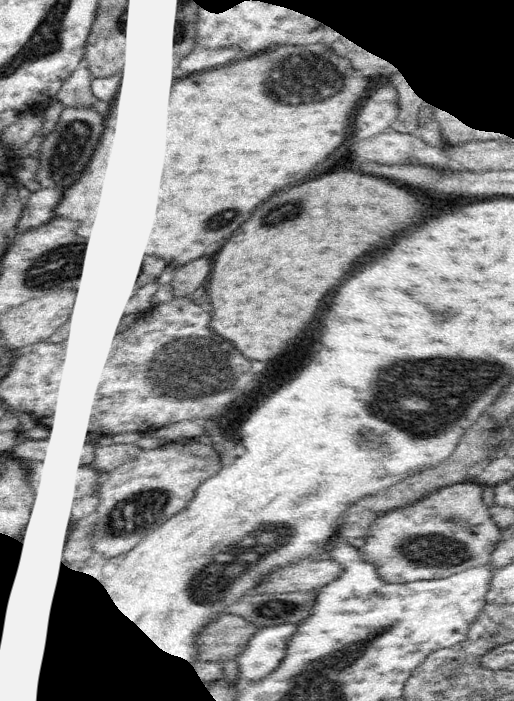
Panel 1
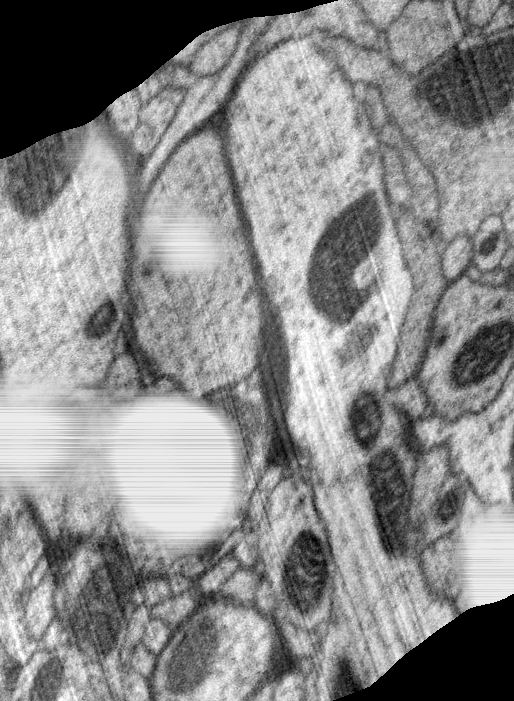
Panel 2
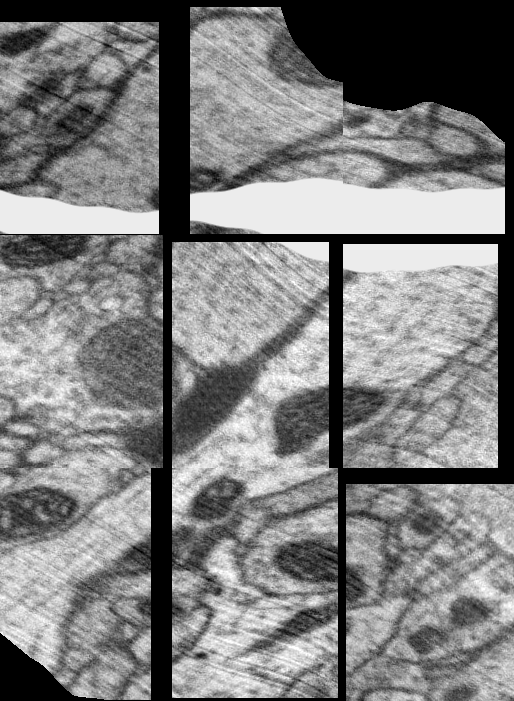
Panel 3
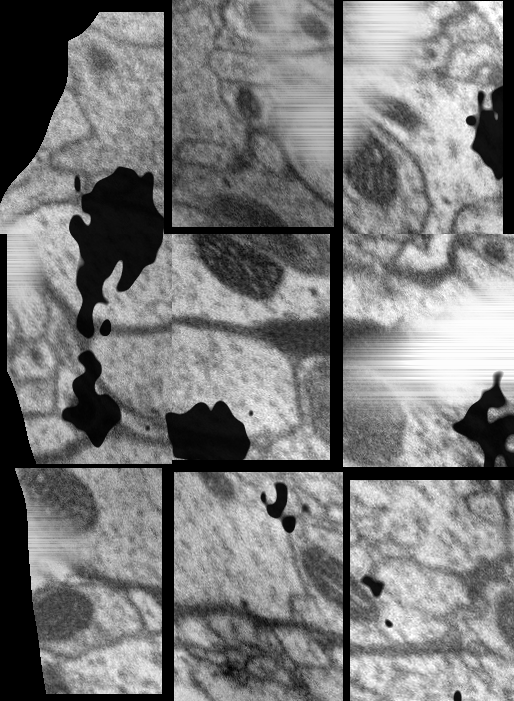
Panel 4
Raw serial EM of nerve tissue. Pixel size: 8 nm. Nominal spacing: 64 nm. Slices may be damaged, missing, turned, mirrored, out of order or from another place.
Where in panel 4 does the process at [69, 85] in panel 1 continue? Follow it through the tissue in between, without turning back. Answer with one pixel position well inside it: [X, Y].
[192, 630]

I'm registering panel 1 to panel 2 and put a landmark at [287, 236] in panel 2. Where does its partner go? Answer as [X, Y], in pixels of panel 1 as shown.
[385, 319]

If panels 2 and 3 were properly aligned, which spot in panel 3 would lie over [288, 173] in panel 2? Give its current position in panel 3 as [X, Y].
[384, 324]

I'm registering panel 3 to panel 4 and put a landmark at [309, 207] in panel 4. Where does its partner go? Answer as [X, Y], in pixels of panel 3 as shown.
[317, 486]

